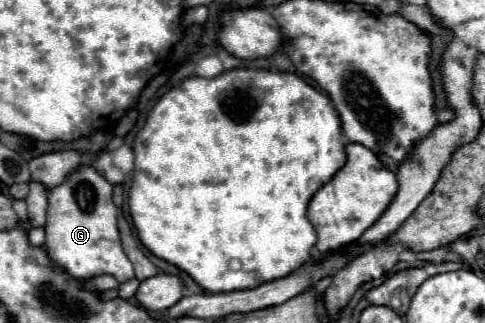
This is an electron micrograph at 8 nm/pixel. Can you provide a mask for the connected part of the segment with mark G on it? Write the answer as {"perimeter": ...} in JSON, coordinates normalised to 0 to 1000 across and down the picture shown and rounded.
{"perimeter":[[[159,517],[134,567],[101,591],[101,647],[93,697],[93,777],[113,827],[130,833],[159,870],[204,851],[233,851],[245,876],[274,864],[274,820],[254,783],[241,666],[245,647],[229,616],[233,573],[192,517]]]}

